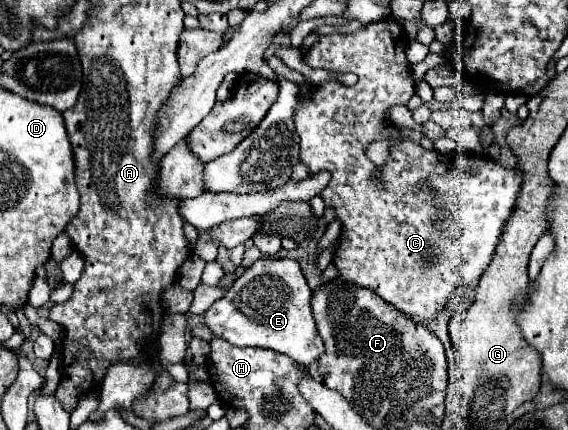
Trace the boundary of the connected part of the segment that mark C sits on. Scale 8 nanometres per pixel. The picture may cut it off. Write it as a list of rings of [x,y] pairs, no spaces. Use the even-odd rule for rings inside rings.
[[[393,19],[363,25],[363,29],[351,35],[323,35],[321,41],[309,49],[305,61],[311,67],[323,67],[335,73],[351,71],[359,75],[359,81],[351,87],[341,83],[319,85],[317,91],[309,93],[297,107],[295,125],[301,137],[301,161],[309,167],[309,173],[317,173],[321,169],[331,173],[331,181],[321,191],[321,197],[327,207],[335,207],[335,215],[343,221],[341,243],[333,257],[339,275],[359,287],[377,291],[387,303],[395,305],[415,323],[429,325],[437,311],[441,311],[447,299],[455,293],[463,265],[471,263],[473,287],[487,269],[503,225],[513,211],[513,203],[521,187],[521,173],[515,169],[503,169],[493,159],[479,159],[467,151],[457,153],[457,157],[427,151],[419,143],[407,139],[395,143],[385,165],[377,167],[367,159],[365,147],[369,143],[387,135],[397,135],[399,131],[389,127],[393,123],[385,111],[391,105],[407,105],[415,95],[415,83],[409,77],[409,61],[405,57],[407,41],[409,37],[405,29]],[[375,171],[383,183],[381,187],[373,185]]]

